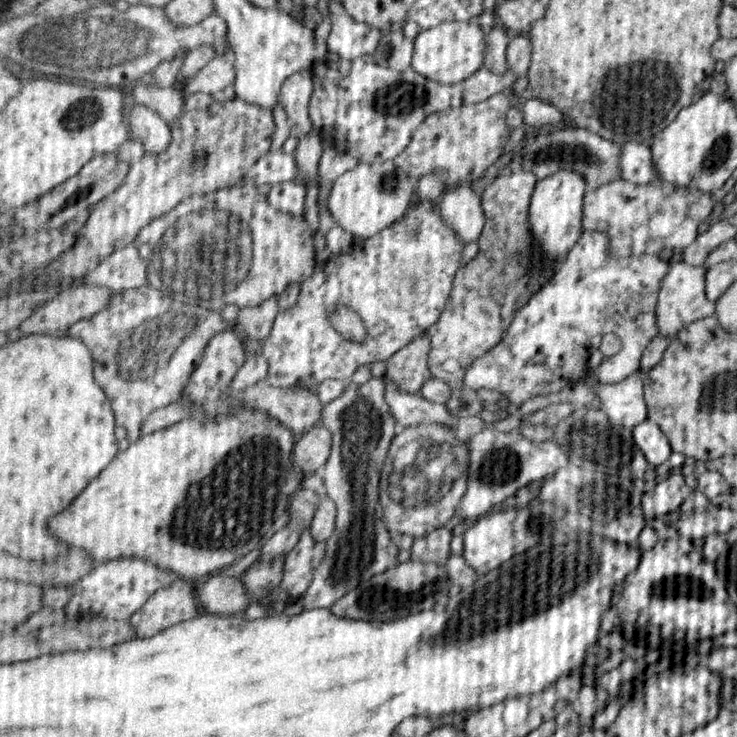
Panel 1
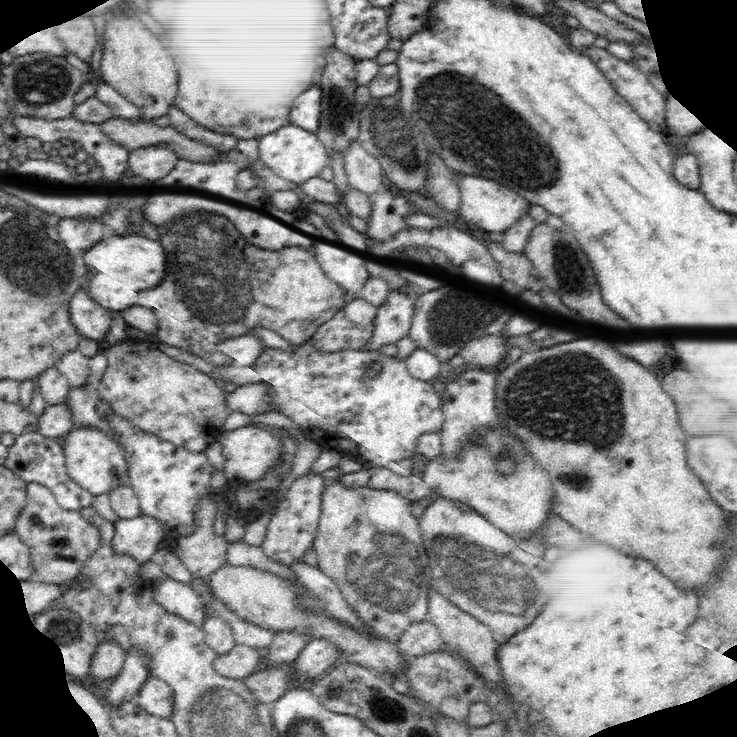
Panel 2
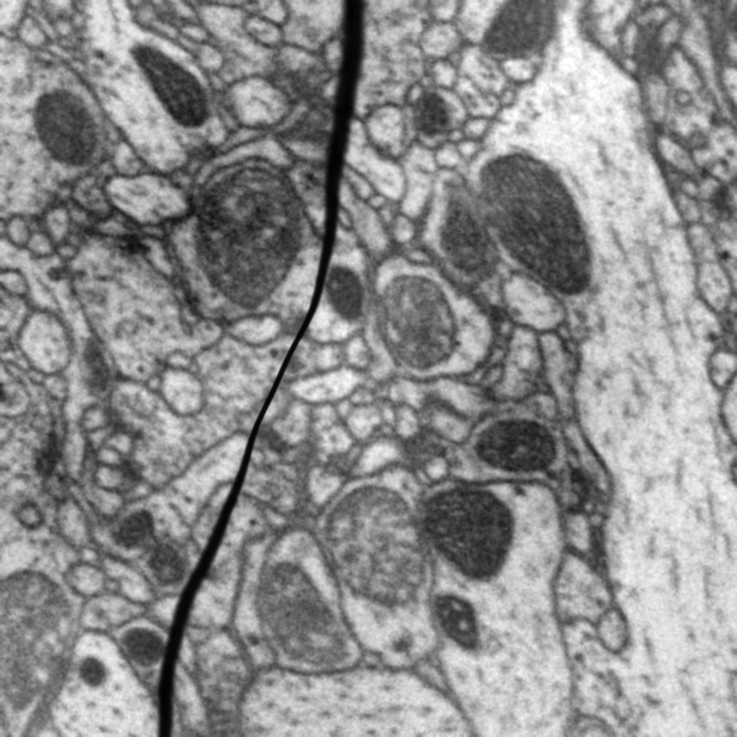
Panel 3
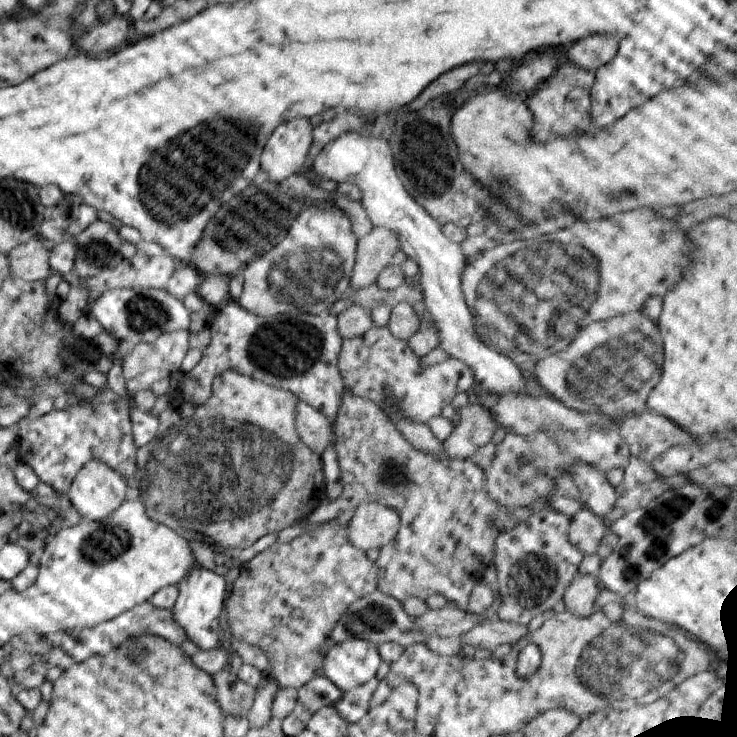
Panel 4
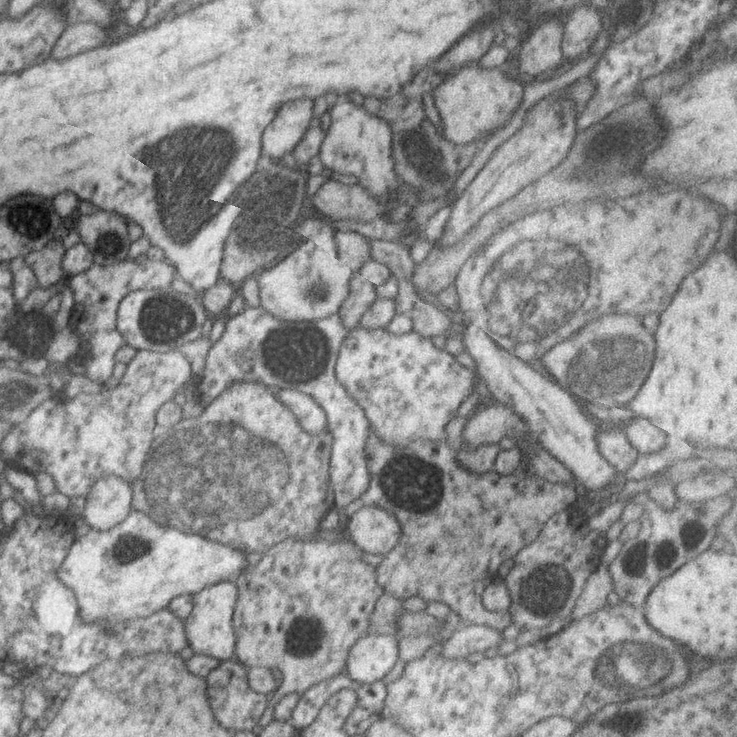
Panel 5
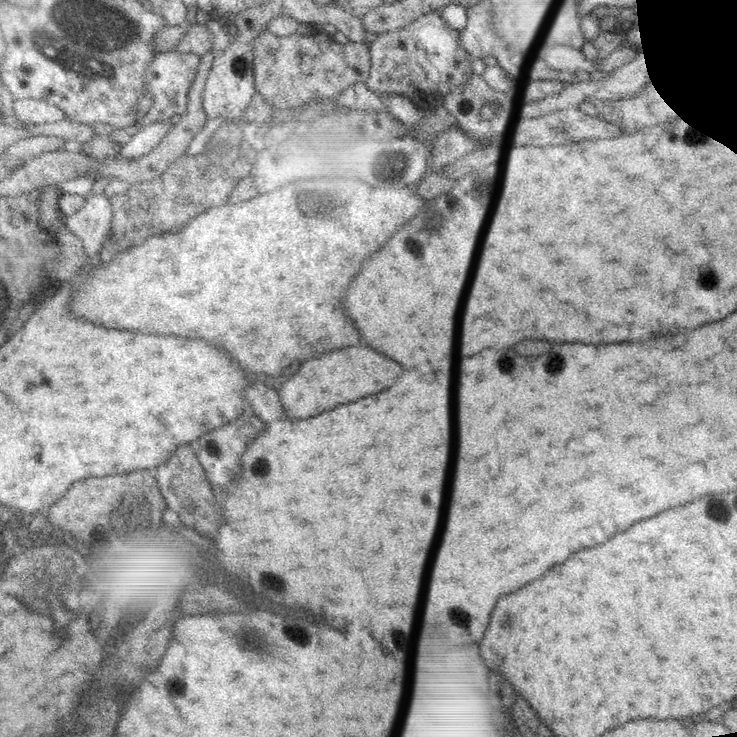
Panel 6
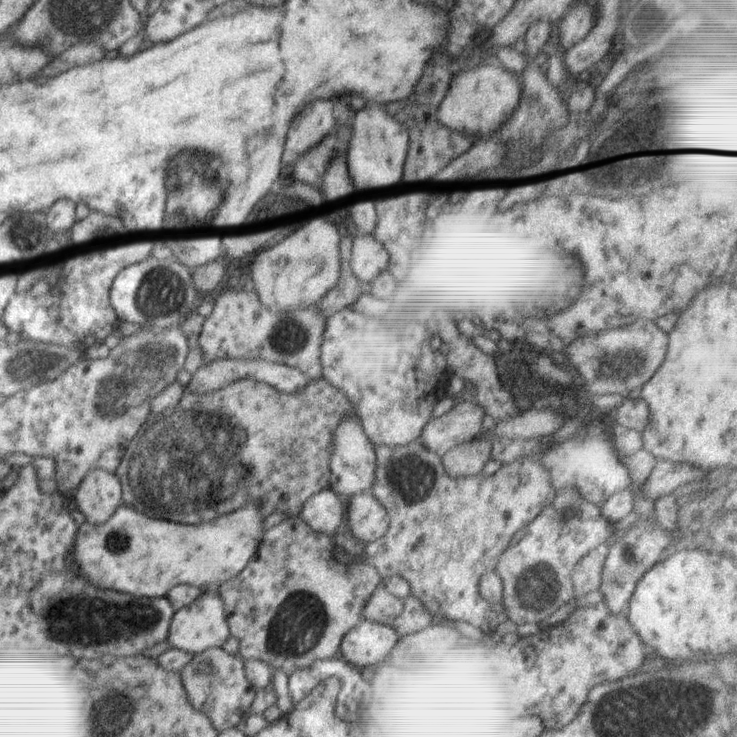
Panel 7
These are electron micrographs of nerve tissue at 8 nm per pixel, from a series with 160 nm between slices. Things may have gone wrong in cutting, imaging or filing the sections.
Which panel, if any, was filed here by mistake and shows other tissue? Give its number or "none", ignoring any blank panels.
6

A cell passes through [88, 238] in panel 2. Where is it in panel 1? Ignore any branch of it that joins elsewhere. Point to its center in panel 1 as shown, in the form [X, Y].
[636, 165]

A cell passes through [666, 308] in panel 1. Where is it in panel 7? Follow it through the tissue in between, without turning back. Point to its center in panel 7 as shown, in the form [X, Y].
[100, 495]

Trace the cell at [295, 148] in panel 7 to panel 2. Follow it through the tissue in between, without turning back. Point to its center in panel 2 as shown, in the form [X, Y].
[490, 208]

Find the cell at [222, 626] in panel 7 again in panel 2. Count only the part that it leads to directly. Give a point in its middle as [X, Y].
[127, 265]

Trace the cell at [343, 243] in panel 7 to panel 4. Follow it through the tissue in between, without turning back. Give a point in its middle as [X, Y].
[378, 251]

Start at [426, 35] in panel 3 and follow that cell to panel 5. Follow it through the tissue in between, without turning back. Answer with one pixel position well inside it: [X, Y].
[47, 263]

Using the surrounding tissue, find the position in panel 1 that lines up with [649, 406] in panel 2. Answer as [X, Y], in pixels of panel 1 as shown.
[190, 567]

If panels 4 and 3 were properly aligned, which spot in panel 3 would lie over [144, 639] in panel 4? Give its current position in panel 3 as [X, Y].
[79, 141]

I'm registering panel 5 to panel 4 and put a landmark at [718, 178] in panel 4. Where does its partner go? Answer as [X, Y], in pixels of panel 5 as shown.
[710, 174]

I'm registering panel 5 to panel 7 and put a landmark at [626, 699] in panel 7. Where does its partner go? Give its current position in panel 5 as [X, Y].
[639, 704]

